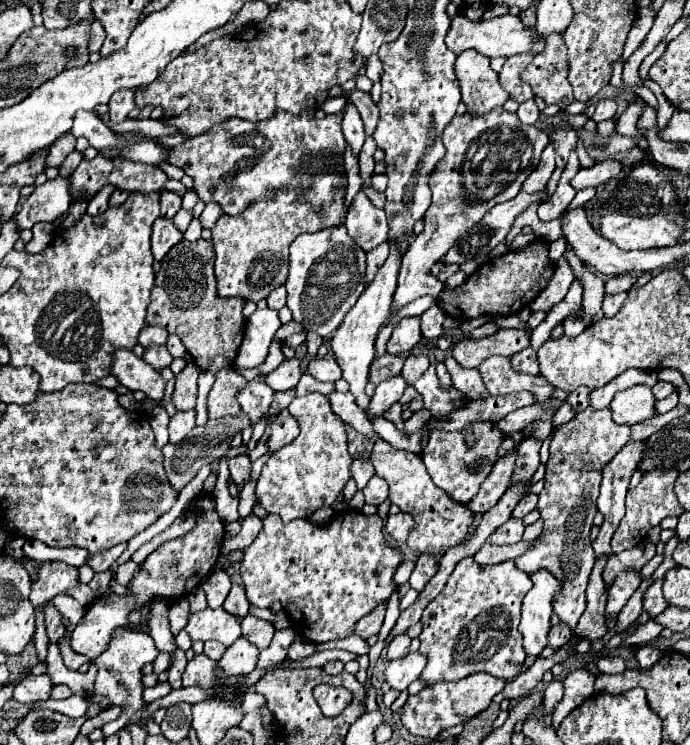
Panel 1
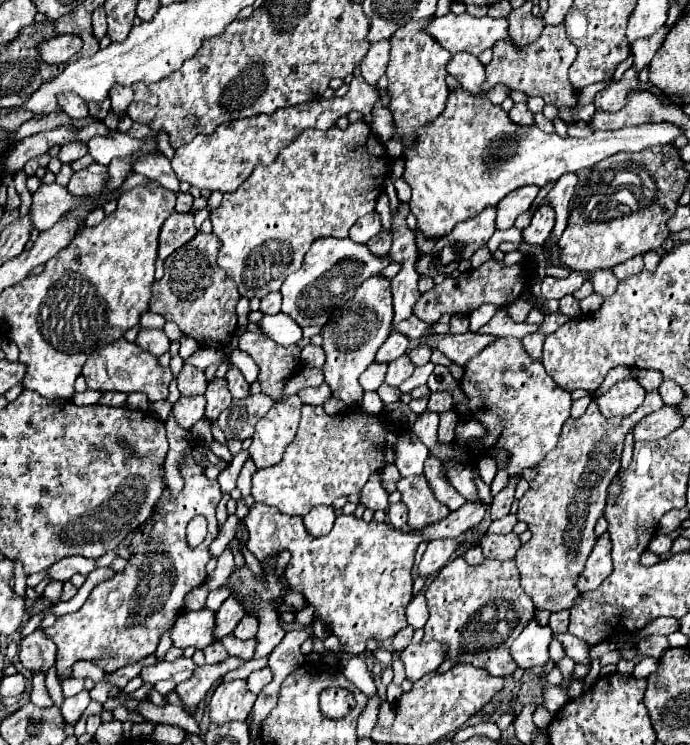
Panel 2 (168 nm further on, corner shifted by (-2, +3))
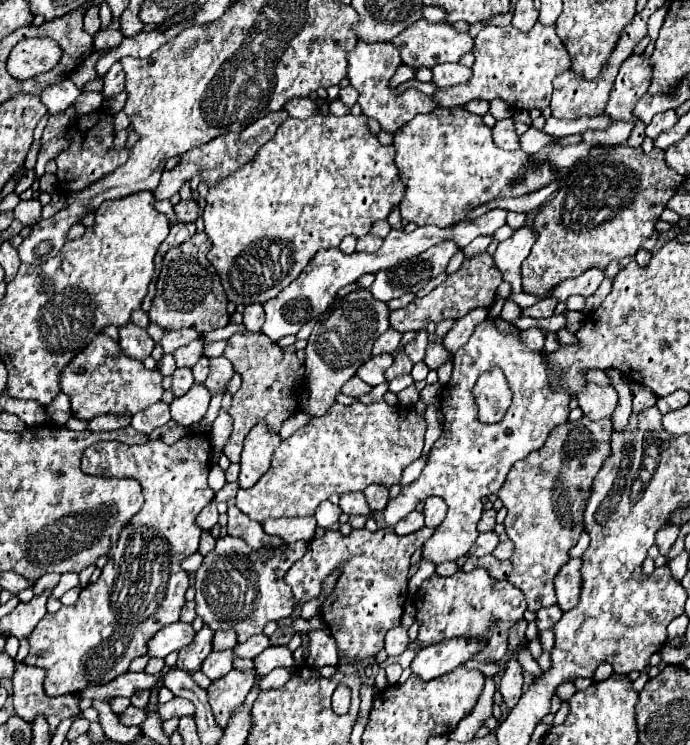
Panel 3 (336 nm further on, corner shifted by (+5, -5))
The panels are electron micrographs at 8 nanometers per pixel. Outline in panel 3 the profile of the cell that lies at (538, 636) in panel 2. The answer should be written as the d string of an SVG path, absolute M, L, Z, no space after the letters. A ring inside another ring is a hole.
M518 649L514 653L514 657L508 661L506 673L504 673L502 681L500 681L500 693L502 693L504 705L506 705L508 711L518 703L518 699L522 695L522 667L516 661L516 655L518 655Z

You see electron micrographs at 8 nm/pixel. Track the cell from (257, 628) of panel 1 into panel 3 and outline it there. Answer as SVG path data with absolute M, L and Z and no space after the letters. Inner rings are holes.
M214 631L212 651L234 649L234 645L236 645L236 633L234 633L234 631Z

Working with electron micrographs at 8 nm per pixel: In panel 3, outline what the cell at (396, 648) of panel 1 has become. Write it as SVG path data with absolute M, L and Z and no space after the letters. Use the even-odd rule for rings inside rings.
M398 625L394 629L388 631L386 635L386 643L384 643L384 649L388 655L400 655L406 651L406 647L410 645L410 639L408 639L408 629Z

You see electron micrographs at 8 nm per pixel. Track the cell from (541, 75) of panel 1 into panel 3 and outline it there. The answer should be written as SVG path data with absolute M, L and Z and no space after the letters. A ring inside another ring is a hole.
M540 21L534 23L532 31L516 31L516 27L494 27L486 25L474 39L474 65L472 65L472 79L468 83L454 85L450 89L440 89L434 97L438 99L440 107L456 107L464 105L472 99L502 99L514 111L522 109L544 109L550 105L552 95L552 81L556 75L570 69L570 55L556 35L554 25L542 25Z

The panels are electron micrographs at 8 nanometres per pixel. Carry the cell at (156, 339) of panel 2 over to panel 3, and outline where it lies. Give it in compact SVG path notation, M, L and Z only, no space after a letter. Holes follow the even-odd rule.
M126 323L124 327L120 327L118 343L128 357L138 359L138 361L144 361L152 353L152 347L154 347L154 341L146 333L146 329L136 327L134 323Z

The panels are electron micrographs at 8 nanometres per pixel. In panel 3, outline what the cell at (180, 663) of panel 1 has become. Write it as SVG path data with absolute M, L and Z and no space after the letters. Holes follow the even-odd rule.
M232 669L228 675L212 681L212 685L208 687L208 701L220 727L226 727L230 713L244 703L248 691L254 685L254 679L254 671Z

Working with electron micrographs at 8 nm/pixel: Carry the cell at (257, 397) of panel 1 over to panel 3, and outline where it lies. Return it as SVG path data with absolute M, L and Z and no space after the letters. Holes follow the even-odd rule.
M226 357L210 359L210 373L204 385L210 389L210 393L226 393L226 385L232 375L234 375L232 363Z

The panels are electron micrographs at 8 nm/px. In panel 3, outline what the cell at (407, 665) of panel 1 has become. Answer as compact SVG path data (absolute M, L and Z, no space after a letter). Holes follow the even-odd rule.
M446 639L444 643L418 649L416 659L412 661L412 671L424 681L436 679L470 661L484 643L488 643L488 639Z

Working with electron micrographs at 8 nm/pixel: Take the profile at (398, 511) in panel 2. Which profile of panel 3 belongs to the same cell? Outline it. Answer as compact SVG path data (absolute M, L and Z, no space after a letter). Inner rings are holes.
M490 319L476 325L476 329L470 335L468 343L462 345L454 353L452 363L454 363L452 377L450 377L448 385L442 389L442 395L440 395L440 405L442 405L442 413L444 413L444 431L438 437L438 441L434 443L420 477L416 481L412 481L410 485L402 487L400 494L392 499L384 510L385 523L390 527L394 527L402 517L406 517L414 509L414 505L420 503L420 499L428 499L428 497L444 499L444 503L448 505L446 519L440 523L440 527L436 527L436 533L430 537L430 543L426 543L424 555L422 555L422 557L430 559L436 565L444 563L444 561L456 561L456 559L460 559L468 553L468 549L472 547L472 543L478 537L476 523L478 523L480 513L482 513L482 497L498 493L498 489L502 487L502 483L504 483L504 479L510 471L510 467L516 461L530 455L532 451L540 449L544 445L548 433L556 425L566 423L568 413L570 413L570 409L568 409L568 403L570 403L568 391L556 391L556 389L548 387L548 359L546 359L546 353L544 351L528 351L520 343L518 335L500 331ZM492 367L500 367L504 371L508 385L514 389L514 401L512 401L506 417L500 423L484 425L476 419L476 405L474 405L472 385L476 383L476 377L482 371L488 371Z

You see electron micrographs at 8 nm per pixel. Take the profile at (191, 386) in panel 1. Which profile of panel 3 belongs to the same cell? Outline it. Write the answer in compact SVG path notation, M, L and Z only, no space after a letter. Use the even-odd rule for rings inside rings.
M176 369L172 375L172 391L176 397L186 395L186 391L194 385L192 369Z

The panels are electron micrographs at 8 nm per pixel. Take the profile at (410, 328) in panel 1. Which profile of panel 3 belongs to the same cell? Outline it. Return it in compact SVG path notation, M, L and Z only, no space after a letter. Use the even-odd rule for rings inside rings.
M380 355L380 357L372 357L368 359L360 369L358 369L358 377L368 383L368 385L380 385L386 383L384 379L384 371L392 365L392 355Z

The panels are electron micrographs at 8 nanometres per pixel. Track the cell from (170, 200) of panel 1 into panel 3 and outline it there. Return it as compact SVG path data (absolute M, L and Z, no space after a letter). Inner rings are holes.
M188 199L188 201L180 201L174 207L178 221L196 221L200 217L200 207L196 203L196 199Z

